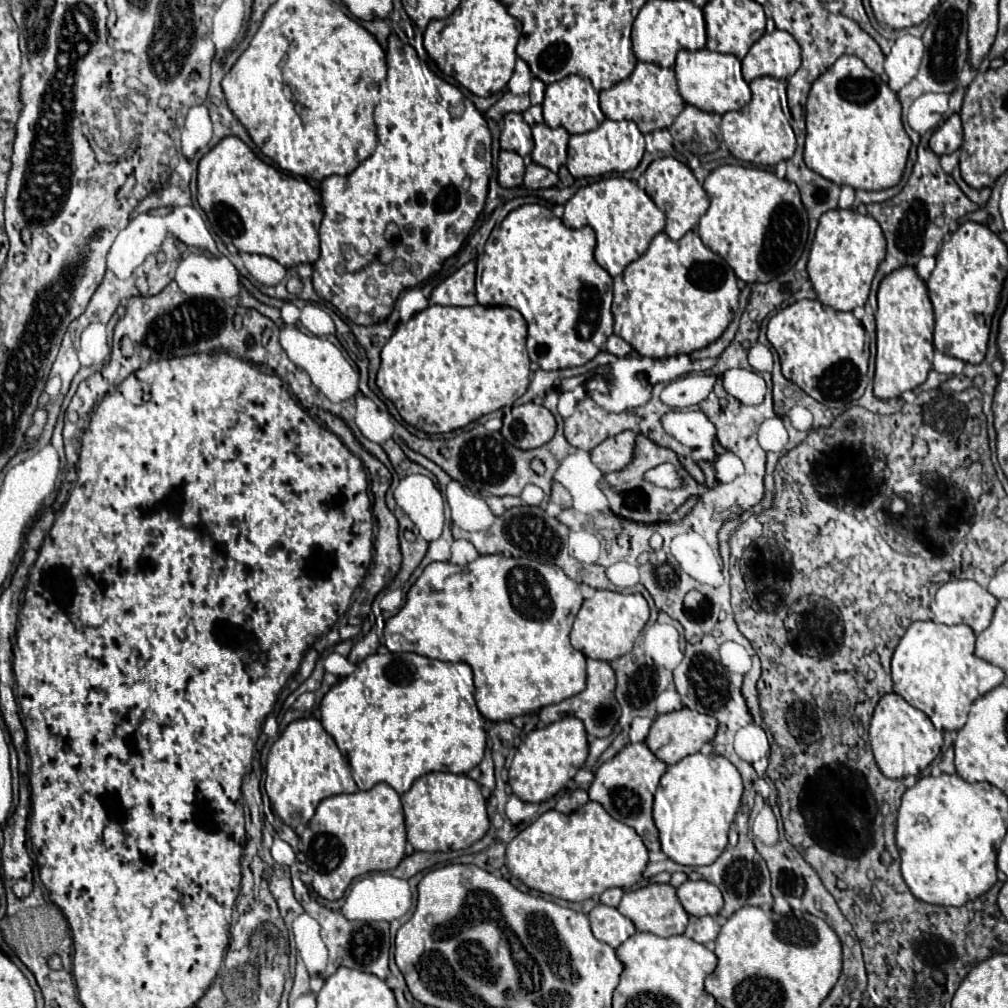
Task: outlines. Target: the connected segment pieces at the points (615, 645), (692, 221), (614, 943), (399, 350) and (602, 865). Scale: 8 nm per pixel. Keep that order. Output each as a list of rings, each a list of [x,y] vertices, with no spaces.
[[[596,591],[590,599],[584,601],[582,609],[578,611],[570,631],[570,641],[586,657],[610,663],[632,651],[634,641],[644,629],[648,617],[648,603],[640,593],[622,595],[614,591]]]
[[[660,157],[656,161],[650,163],[650,167],[644,173],[646,179],[645,192],[648,197],[656,203],[656,207],[666,215],[666,235],[672,241],[678,241],[680,237],[684,237],[688,231],[692,231],[700,217],[708,211],[708,195],[704,191],[704,187],[698,183],[698,179],[694,177],[694,173],[690,171],[690,167],[686,167],[684,163],[680,163],[674,157]]]
[[[598,903],[588,913],[588,917],[590,917],[594,937],[608,943],[614,949],[636,933],[634,923],[628,917],[624,917],[622,913],[618,913],[614,907]]]
[[[430,305],[408,323],[398,323],[394,335],[382,347],[382,363],[376,385],[394,403],[400,417],[424,433],[450,433],[486,413],[512,405],[530,383],[530,359],[526,351],[526,321],[510,307],[442,307]]]
[[[588,801],[582,809],[562,815],[548,811],[520,831],[506,849],[506,867],[526,887],[566,901],[586,901],[610,887],[638,883],[648,863],[648,849],[638,833],[612,819],[598,803]]]

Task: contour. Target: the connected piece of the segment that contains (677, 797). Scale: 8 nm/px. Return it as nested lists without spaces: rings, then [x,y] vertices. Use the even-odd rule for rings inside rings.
[[[694,753],[684,757],[676,765],[670,765],[662,775],[660,787],[654,795],[654,823],[660,833],[662,851],[680,865],[698,867],[714,863],[714,859],[718,859],[718,855],[726,849],[728,829],[740,807],[740,797],[742,797],[742,777],[736,771],[736,767],[722,755]]]

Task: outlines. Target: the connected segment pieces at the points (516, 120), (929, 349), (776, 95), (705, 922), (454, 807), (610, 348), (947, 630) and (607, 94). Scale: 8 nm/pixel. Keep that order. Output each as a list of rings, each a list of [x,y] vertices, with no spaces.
[[[506,113],[502,119],[502,137],[500,147],[506,151],[516,151],[520,157],[528,157],[534,141],[530,125],[522,119],[520,113]]]
[[[902,267],[886,275],[878,289],[878,311],[876,311],[876,375],[874,395],[882,401],[900,397],[908,389],[916,389],[928,377],[934,357],[934,311],[928,299],[926,283],[916,275],[912,267]]]
[[[758,77],[750,83],[752,101],[740,111],[722,115],[722,137],[728,151],[746,163],[758,167],[774,167],[778,161],[786,161],[794,155],[796,137],[791,126],[792,114],[788,107],[786,82],[774,77]]]
[[[690,917],[690,923],[684,931],[686,937],[690,937],[702,945],[714,941],[718,937],[718,933],[720,933],[720,925],[716,923],[714,917]]]
[[[426,773],[414,781],[410,791],[402,795],[402,807],[408,841],[416,851],[448,851],[466,849],[488,831],[486,799],[480,785],[468,775],[454,773]]]
[[[612,335],[608,341],[606,341],[606,351],[616,355],[616,357],[622,357],[622,355],[628,355],[632,351],[632,347],[618,335]]]
[[[914,621],[892,655],[894,693],[924,711],[936,729],[962,729],[970,705],[1004,681],[1004,671],[974,655],[976,635],[968,625]]]
[[[642,61],[636,65],[636,69],[632,71],[628,79],[600,93],[600,107],[608,119],[634,121],[644,135],[656,129],[668,129],[672,121],[678,117],[678,113],[684,109],[684,105],[686,103],[680,97],[678,87],[676,87],[674,69],[664,69],[660,65],[642,63]]]

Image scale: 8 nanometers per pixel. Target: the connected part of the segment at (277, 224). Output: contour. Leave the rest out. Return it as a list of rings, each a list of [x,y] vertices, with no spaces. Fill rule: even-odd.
[[[224,137],[210,153],[206,153],[198,165],[198,203],[204,209],[212,231],[226,243],[234,245],[240,253],[258,253],[276,259],[286,269],[294,269],[302,263],[314,263],[320,255],[320,221],[322,199],[306,183],[292,175],[278,171],[276,167],[258,159],[238,137]]]

